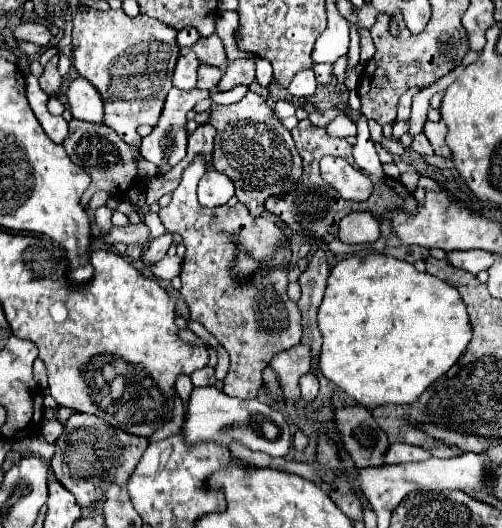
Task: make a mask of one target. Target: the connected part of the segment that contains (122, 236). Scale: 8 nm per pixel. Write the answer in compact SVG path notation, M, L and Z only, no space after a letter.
M144 222L140 224L130 224L126 228L112 228L112 232L108 236L102 236L102 242L112 246L116 242L124 242L124 244L134 244L134 246L146 246L150 242L150 230Z

